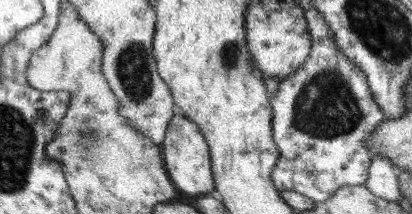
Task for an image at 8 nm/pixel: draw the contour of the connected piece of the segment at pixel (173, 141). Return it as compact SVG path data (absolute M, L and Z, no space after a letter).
M178 113L170 121L164 142L160 146L164 168L180 191L192 197L215 194L209 146L202 133L199 133L198 126Z

